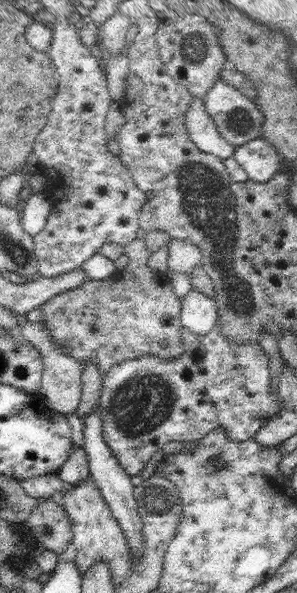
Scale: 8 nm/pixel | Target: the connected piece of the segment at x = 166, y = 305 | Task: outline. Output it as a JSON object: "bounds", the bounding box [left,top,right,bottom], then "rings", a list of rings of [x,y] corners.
{"bounds":[42,237,186,376],"rings":[[[136,237],[124,250],[130,264],[113,276],[112,292],[102,294],[106,296],[104,302],[110,306],[98,306],[102,281],[90,284],[90,278],[73,290],[53,296],[42,306],[44,320],[52,331],[56,347],[72,355],[81,366],[86,361],[96,361],[103,376],[115,364],[142,355],[177,359],[186,347],[182,340],[181,300],[168,275],[148,268],[153,253],[148,250],[144,239]]]}

